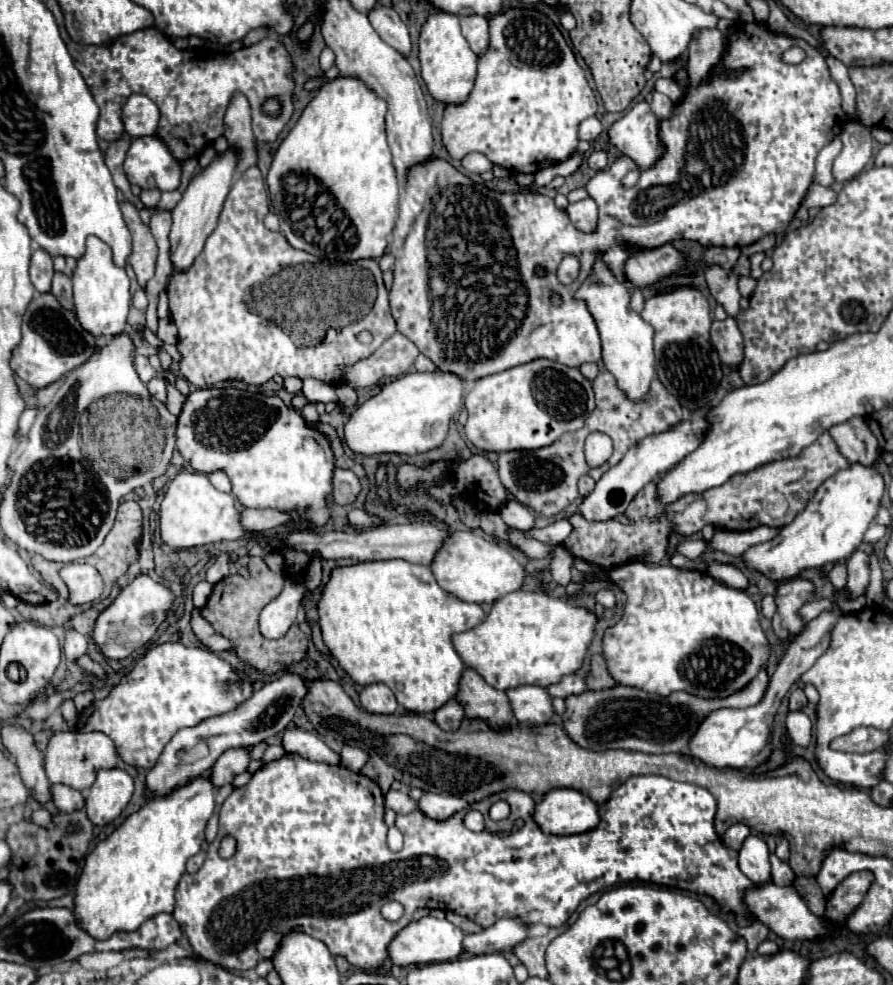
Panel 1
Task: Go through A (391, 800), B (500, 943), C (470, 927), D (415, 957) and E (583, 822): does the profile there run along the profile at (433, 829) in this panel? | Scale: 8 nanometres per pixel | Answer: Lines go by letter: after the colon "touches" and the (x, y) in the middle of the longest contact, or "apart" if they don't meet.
A: touches (407, 813)
B: touches (510, 916)
C: touches (466, 917)
D: touches (396, 935)
E: touches (564, 834)

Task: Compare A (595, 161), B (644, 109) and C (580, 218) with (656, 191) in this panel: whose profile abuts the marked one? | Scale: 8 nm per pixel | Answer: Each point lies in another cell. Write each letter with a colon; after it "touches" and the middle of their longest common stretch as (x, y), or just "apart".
A: touches (604, 167)
B: touches (664, 147)
C: touches (597, 217)

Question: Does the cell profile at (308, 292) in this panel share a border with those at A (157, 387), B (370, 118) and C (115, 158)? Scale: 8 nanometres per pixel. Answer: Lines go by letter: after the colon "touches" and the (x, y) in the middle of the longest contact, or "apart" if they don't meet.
A: apart
B: touches (341, 261)
C: apart

